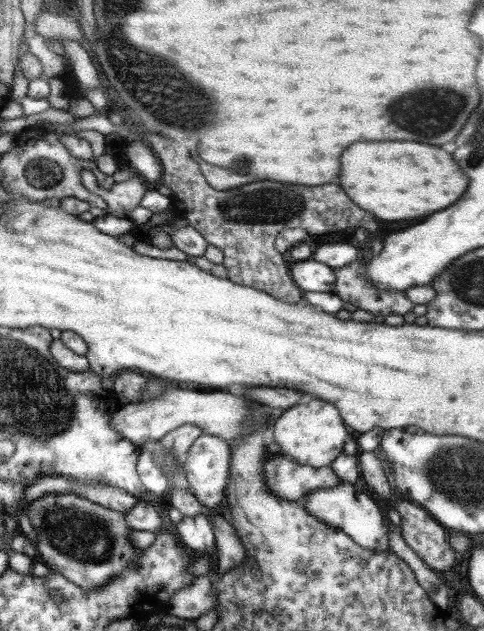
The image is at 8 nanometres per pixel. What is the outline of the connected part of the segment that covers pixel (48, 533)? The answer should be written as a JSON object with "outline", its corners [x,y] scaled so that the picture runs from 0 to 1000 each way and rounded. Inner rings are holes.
{"outline":[[[116,780],[70,791],[58,796],[54,813],[68,835],[66,854],[83,886],[95,899],[161,927],[174,938],[219,927],[231,914],[244,914],[264,899],[281,899],[289,868],[273,865],[264,856],[264,842],[271,838],[260,834],[256,813],[200,800],[147,780]]]}

